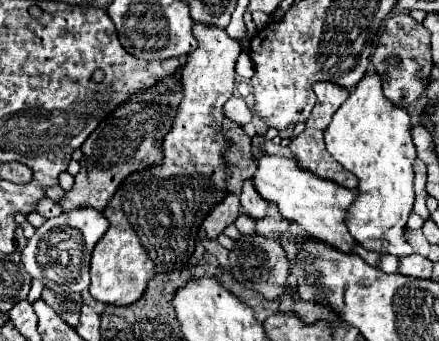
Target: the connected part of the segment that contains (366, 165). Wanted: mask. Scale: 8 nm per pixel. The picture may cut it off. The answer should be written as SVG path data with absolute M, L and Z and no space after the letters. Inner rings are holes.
M379 75L363 77L351 89L349 99L335 111L325 129L325 145L333 159L359 179L359 195L347 209L347 229L367 251L411 255L405 241L405 223L413 211L413 159L417 157L411 141L411 119L405 109L385 99Z

